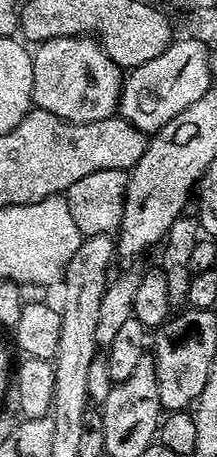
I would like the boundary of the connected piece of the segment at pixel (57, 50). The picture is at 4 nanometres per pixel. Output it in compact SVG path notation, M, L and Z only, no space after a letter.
M69 35L56 37L33 48L32 54L32 97L33 106L40 111L47 111L69 123L91 123L101 119L109 119L118 110L118 98L122 92L123 68L117 67L97 38L85 35Z

